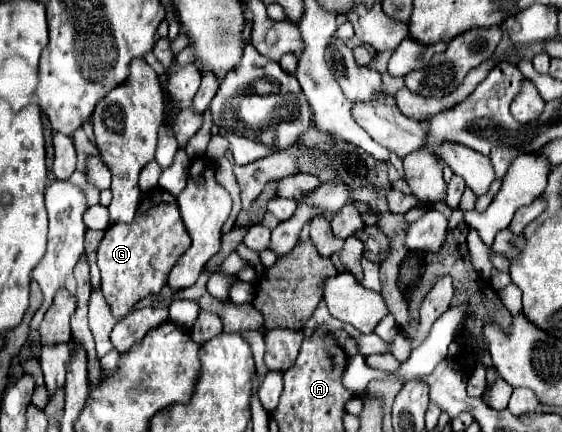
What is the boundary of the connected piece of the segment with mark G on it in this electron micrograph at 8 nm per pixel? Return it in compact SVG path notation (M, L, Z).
M163 188L143 194L131 224L111 224L97 250L101 268L101 292L115 318L127 316L135 304L147 296L155 296L167 284L169 272L179 256L191 246L191 238L179 214L177 200Z

